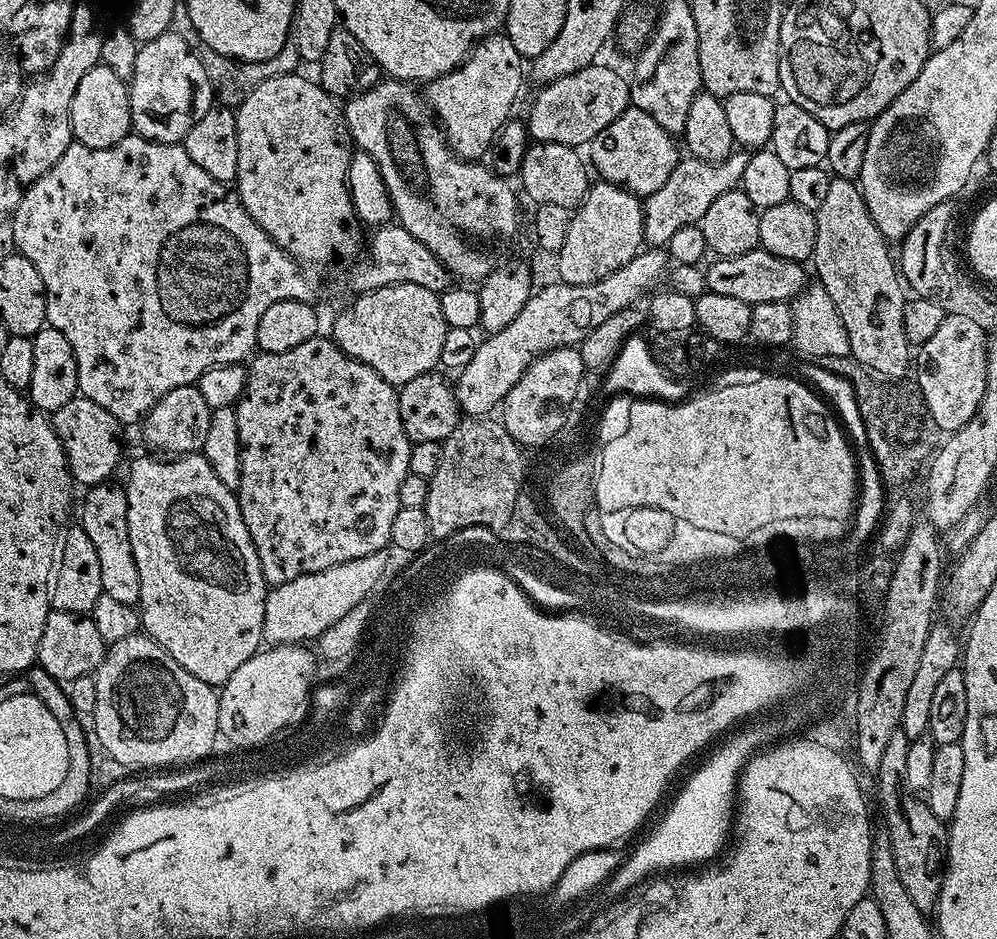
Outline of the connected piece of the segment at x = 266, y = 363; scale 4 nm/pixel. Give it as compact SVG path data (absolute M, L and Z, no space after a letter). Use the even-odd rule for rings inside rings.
M324 334L315 336L310 342L302 342L302 346L294 346L294 350L260 352L251 364L247 369L248 385L244 387L244 395L235 405L236 425L240 435L238 499L242 518L246 522L246 530L250 530L250 538L256 547L265 584L275 586L294 582L294 578L302 578L304 574L318 574L318 570L330 570L330 566L338 566L342 562L354 562L354 558L366 558L366 554L374 554L378 550L388 548L392 544L394 518L402 507L400 491L403 480L410 475L408 467L413 445L413 441L408 439L402 426L397 389L390 382L386 382L382 374L344 353L335 340Z

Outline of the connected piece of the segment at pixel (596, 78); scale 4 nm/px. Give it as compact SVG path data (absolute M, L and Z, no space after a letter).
M603 62L591 64L589 68L566 74L552 84L545 84L539 89L532 109L526 115L526 127L533 141L545 144L587 145L614 118L618 118L630 106L630 84L612 68Z

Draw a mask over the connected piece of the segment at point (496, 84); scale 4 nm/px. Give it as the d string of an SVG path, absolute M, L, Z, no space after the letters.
M506 34L485 36L453 72L427 81L426 103L432 109L448 147L461 160L479 161L491 149L500 129L513 115L512 107L526 80L525 57L514 50Z

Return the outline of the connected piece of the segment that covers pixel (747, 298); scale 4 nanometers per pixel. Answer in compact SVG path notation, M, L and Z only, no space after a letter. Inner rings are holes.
M757 248L746 254L719 257L705 269L707 278L706 290L712 293L729 295L730 298L740 298L747 304L795 299L797 293L807 285L804 266L797 260L778 258L777 255Z

